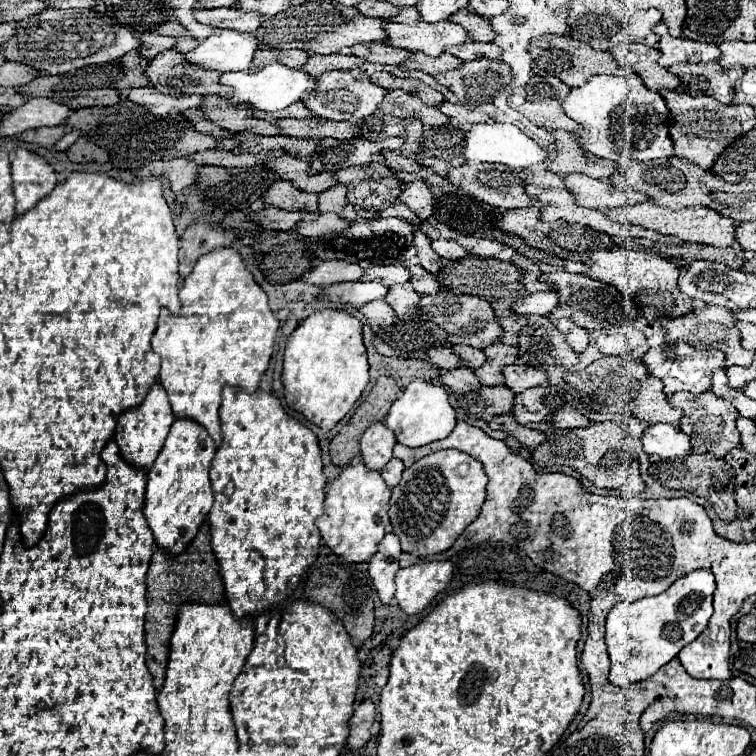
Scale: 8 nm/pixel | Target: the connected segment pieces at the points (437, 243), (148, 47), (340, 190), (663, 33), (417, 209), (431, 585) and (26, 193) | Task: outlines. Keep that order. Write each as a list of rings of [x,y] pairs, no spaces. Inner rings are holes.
[[[434,240],[432,242],[432,250],[440,256],[440,258],[446,258],[446,260],[458,260],[458,258],[464,258],[468,256],[468,252],[456,244],[454,240]]]
[[[144,32],[144,34],[136,34],[136,38],[140,40],[140,48],[138,48],[138,56],[150,60],[154,58],[156,54],[172,48],[176,44],[176,38],[172,36],[156,36],[156,34],[150,34],[150,32]]]
[[[336,184],[324,192],[318,194],[318,210],[320,212],[334,212],[344,220],[356,220],[354,206],[346,200],[346,188],[342,184]]]
[[[662,22],[654,26],[654,32],[660,36],[658,50],[662,52],[662,56],[658,58],[658,64],[664,68],[676,62],[710,62],[720,58],[718,46],[706,42],[692,42],[686,38],[674,38],[668,34],[668,28]]]
[[[410,182],[402,188],[400,198],[402,204],[406,204],[420,220],[426,220],[434,212],[434,196],[422,182]]]
[[[422,562],[402,568],[396,576],[396,602],[404,614],[420,614],[448,588],[452,562]]]
[[[18,148],[12,162],[16,214],[26,214],[60,182],[54,168],[30,150]]]

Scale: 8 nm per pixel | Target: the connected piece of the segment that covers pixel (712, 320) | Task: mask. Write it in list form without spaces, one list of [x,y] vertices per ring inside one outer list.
[[[704,306],[704,308],[694,308],[690,314],[682,316],[682,318],[672,318],[664,330],[666,330],[666,340],[670,342],[676,342],[676,340],[682,340],[694,348],[718,348],[726,354],[726,360],[736,366],[742,366],[742,368],[748,368],[754,354],[752,350],[744,350],[740,346],[740,340],[738,340],[738,334],[736,334],[736,326],[734,326],[734,320],[732,318],[732,312],[730,310],[724,310],[722,306]]]

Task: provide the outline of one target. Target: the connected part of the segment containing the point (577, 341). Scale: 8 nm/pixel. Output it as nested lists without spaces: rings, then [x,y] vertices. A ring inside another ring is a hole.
[[[562,318],[556,322],[556,328],[566,336],[570,348],[574,348],[574,352],[582,354],[586,348],[588,348],[588,334],[584,328],[578,328],[572,320],[568,318]]]

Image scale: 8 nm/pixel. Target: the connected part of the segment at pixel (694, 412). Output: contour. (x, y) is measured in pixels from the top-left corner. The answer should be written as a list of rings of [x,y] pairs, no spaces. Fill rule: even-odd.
[[[712,392],[704,394],[672,394],[668,396],[672,406],[682,408],[682,418],[680,418],[680,428],[686,432],[692,440],[692,448],[706,448],[716,458],[724,458],[734,446],[738,446],[738,434],[736,434],[736,408],[730,402],[724,402],[722,398],[716,398]]]

